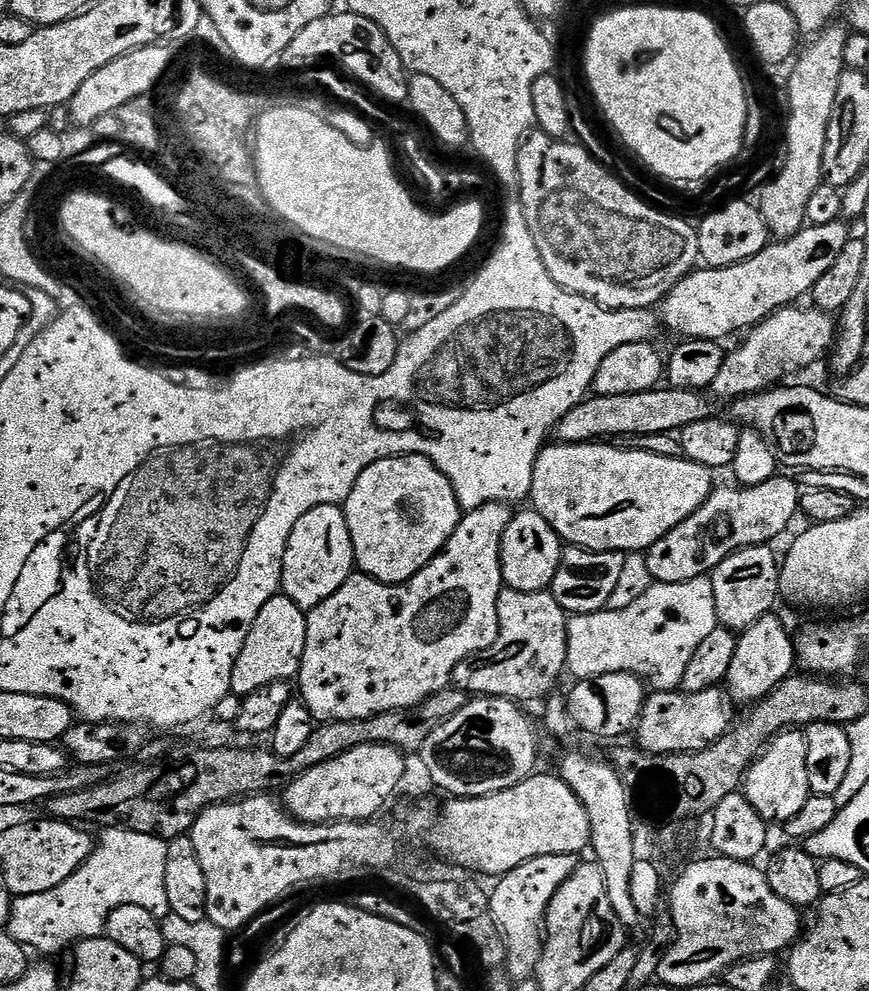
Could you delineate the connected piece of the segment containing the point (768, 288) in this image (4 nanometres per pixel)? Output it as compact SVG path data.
M843 219L826 226L805 226L789 240L769 243L768 247L754 254L754 258L729 268L704 266L689 272L670 289L659 305L658 316L663 327L665 324L680 338L717 342L724 342L731 332L743 333L755 328L779 308L795 305L811 293L814 282L830 270L842 246L846 246L850 239L847 227L849 225Z

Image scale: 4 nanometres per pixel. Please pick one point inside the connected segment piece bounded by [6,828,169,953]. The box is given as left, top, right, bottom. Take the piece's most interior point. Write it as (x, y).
(125, 868)

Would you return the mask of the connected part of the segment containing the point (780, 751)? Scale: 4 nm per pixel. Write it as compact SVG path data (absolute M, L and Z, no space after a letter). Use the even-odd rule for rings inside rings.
M789 730L775 736L768 743L763 754L752 763L750 770L744 775L742 791L750 802L750 806L754 806L754 810L758 810L762 819L769 822L777 820L780 826L787 825L788 820L794 818L794 814L798 814L798 810L802 810L802 806L806 806L808 797L812 795L810 778L806 774L806 738L803 731Z

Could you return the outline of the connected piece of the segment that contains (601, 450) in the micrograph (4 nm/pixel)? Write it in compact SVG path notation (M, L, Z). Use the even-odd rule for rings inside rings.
M612 442L555 443L540 449L530 504L568 546L643 553L701 508L714 487L713 469L693 460L622 450Z

